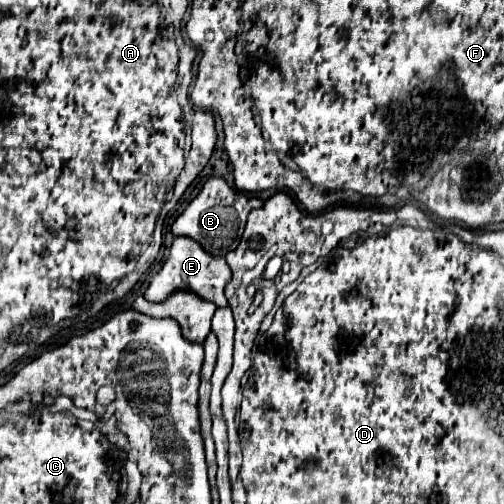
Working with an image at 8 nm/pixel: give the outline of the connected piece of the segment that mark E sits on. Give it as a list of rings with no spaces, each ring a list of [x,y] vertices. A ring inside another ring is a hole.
[[[174,237],[172,247],[170,247],[170,257],[166,259],[162,271],[148,285],[146,297],[150,301],[164,301],[164,297],[168,297],[168,293],[172,293],[176,289],[188,289],[208,301],[214,301],[218,307],[224,307],[228,303],[228,299],[224,295],[224,285],[226,285],[228,277],[230,277],[230,269],[222,255],[218,257],[218,255],[208,253],[192,237]]]

